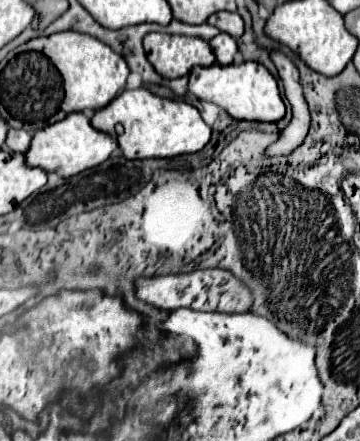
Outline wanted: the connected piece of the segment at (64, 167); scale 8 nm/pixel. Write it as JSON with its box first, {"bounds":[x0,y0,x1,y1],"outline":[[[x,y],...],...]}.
{"bounds":[25,112,119,178],"outline":[[[73,112],[65,120],[39,130],[33,136],[25,158],[27,158],[27,164],[33,168],[37,166],[37,168],[43,168],[45,172],[57,172],[59,176],[69,178],[69,176],[75,176],[83,170],[87,170],[87,168],[103,164],[105,160],[109,160],[109,156],[117,148],[119,148],[119,144],[113,136],[95,130],[83,112]]]}

